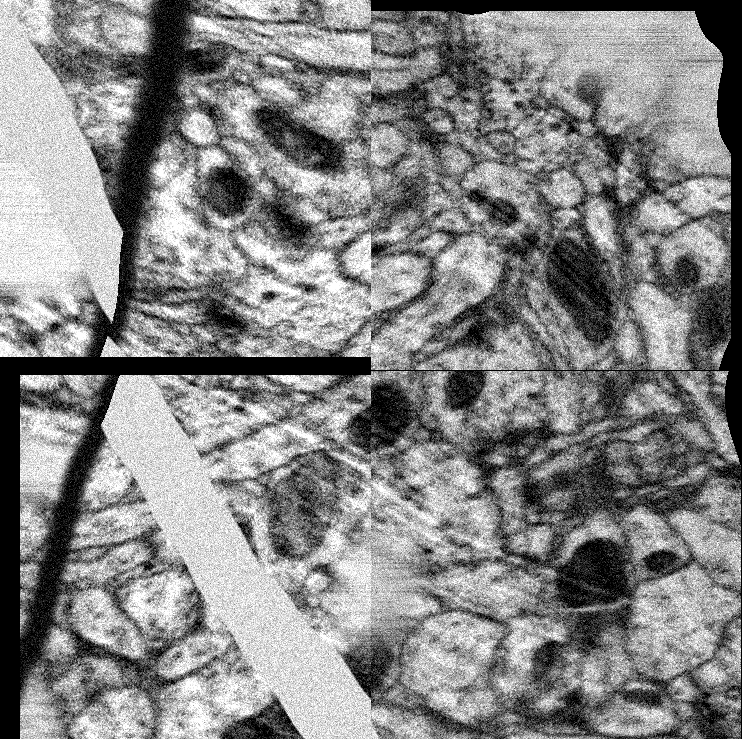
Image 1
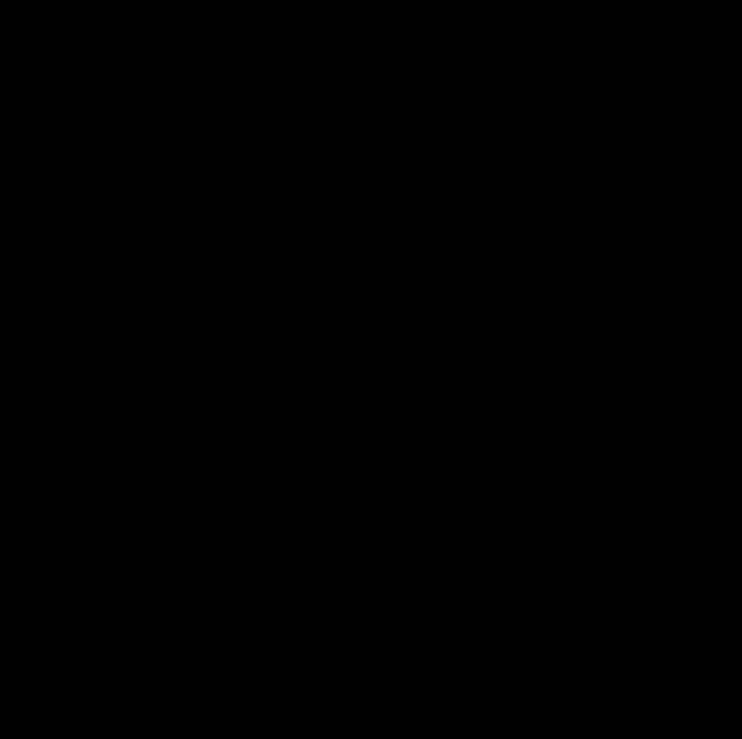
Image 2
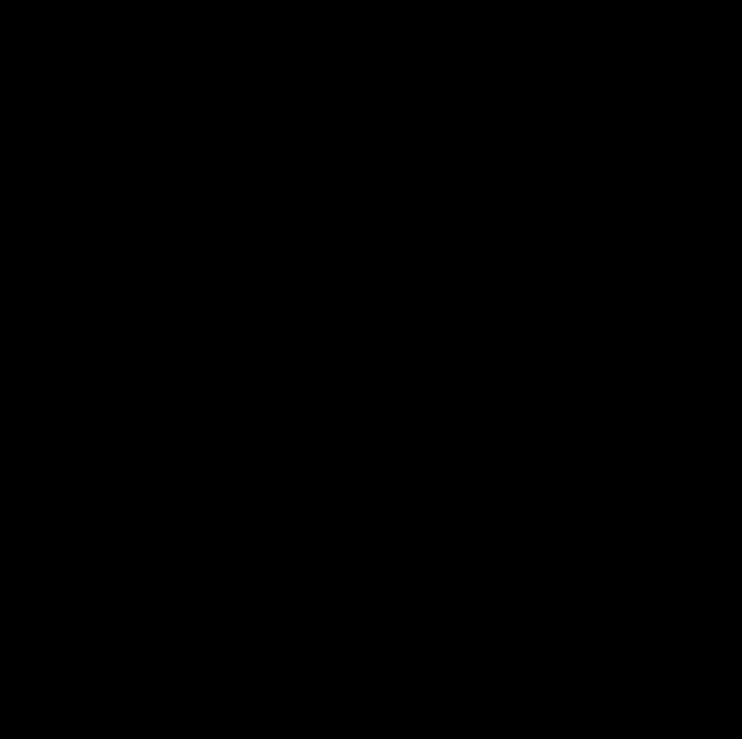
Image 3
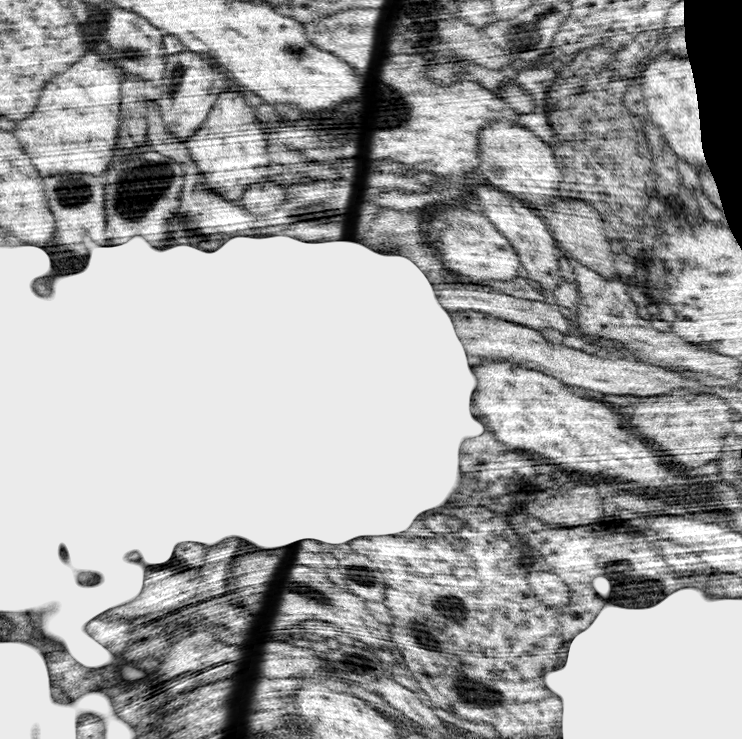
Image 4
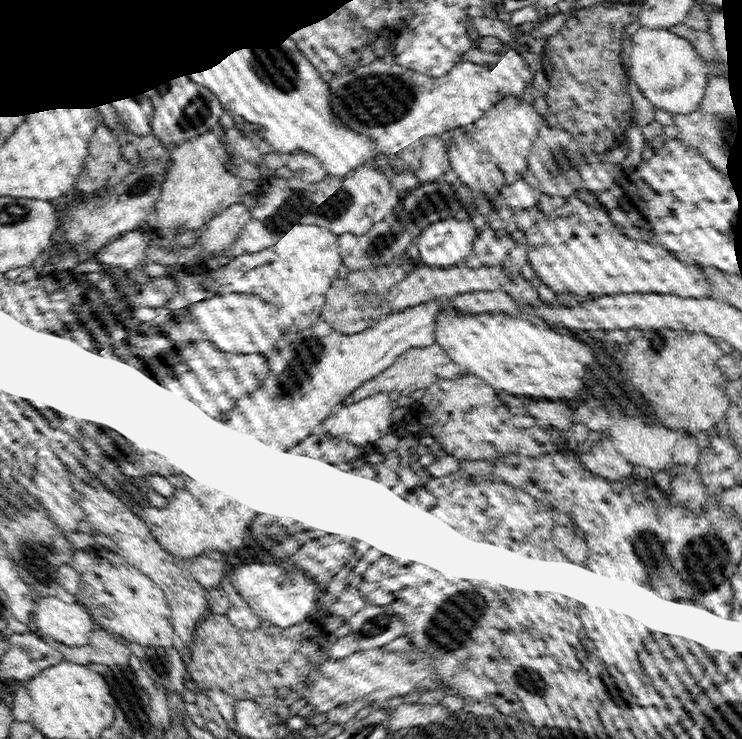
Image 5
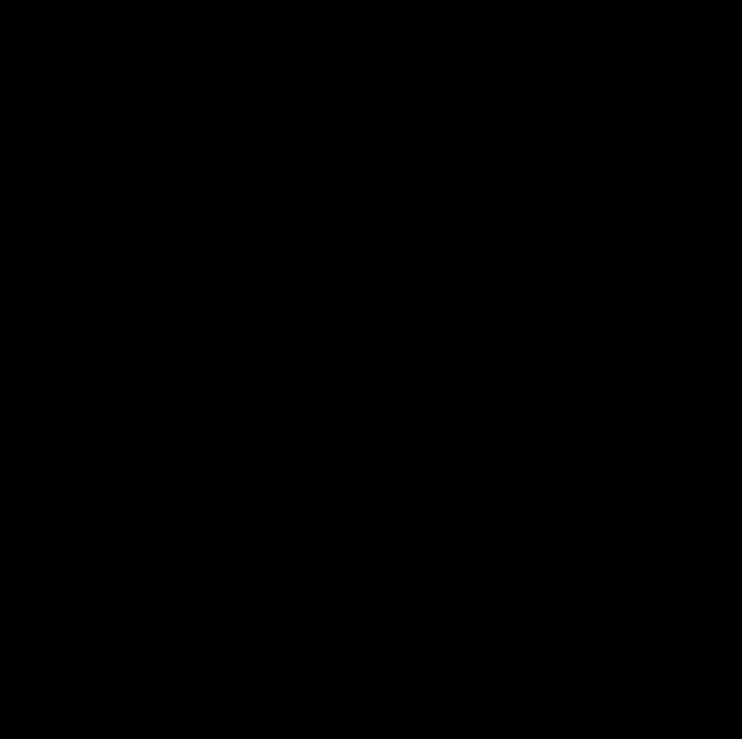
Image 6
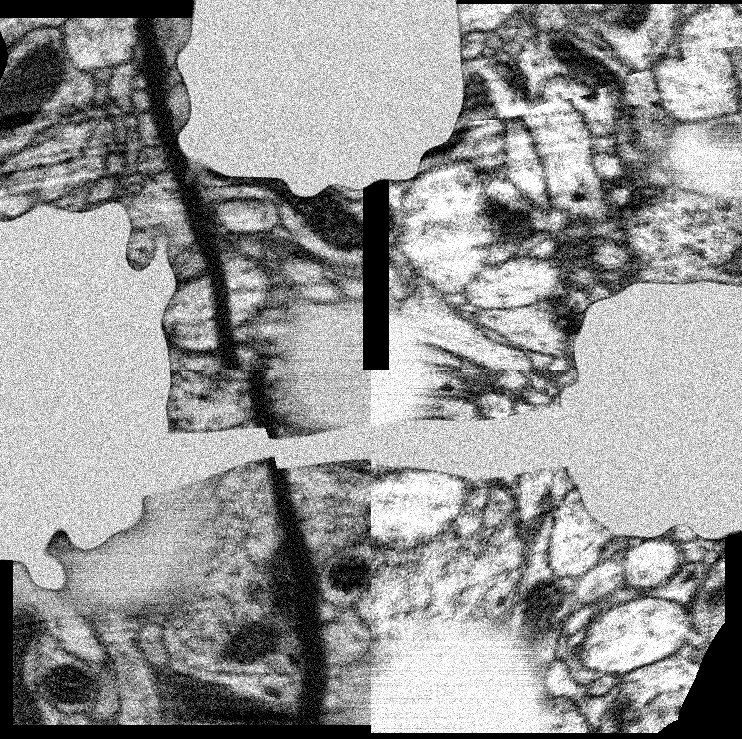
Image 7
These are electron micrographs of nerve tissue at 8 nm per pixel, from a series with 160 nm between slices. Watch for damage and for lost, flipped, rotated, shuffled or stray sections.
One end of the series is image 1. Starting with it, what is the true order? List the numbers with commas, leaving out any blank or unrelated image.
1, 4, 5, 7

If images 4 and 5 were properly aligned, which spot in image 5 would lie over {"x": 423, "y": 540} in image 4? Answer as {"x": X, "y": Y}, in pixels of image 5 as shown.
{"x": 458, "y": 502}

